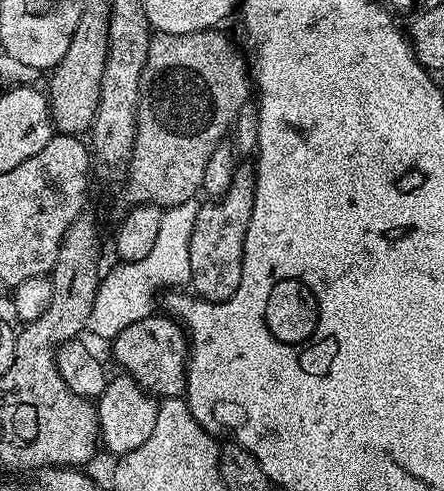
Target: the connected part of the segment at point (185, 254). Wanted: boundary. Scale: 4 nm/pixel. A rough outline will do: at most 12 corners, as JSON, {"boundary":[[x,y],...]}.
{"boundary":[[196,199],[163,211],[147,258],[101,277],[88,331],[112,342],[191,281]]}

